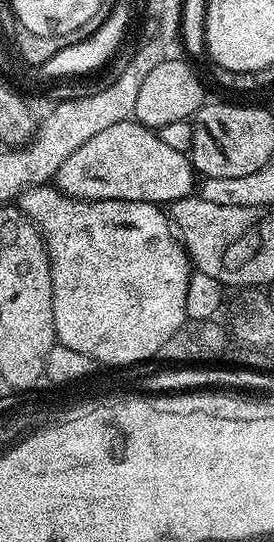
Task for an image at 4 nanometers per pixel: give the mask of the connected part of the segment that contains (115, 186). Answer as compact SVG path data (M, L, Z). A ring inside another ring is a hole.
M127 118L79 145L79 149L59 165L55 186L72 199L118 199L168 205L194 194L193 179L193 161L186 152L169 148L154 128Z

